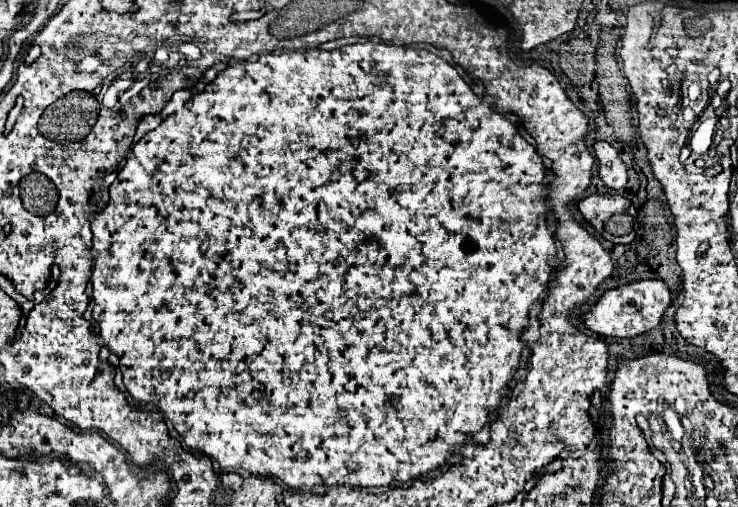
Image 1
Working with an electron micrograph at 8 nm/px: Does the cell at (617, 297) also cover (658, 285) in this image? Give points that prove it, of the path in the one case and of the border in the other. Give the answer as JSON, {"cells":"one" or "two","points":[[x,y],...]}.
{"cells":"one","points":[[635,286]]}

